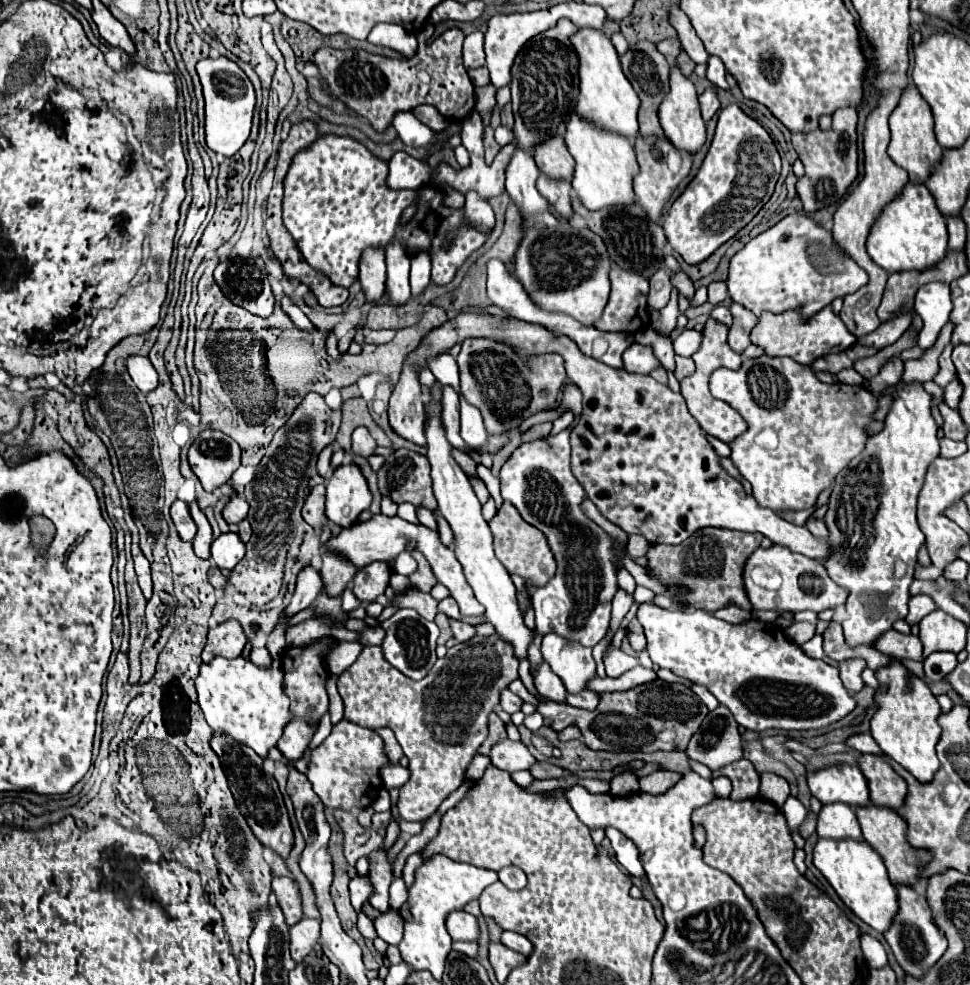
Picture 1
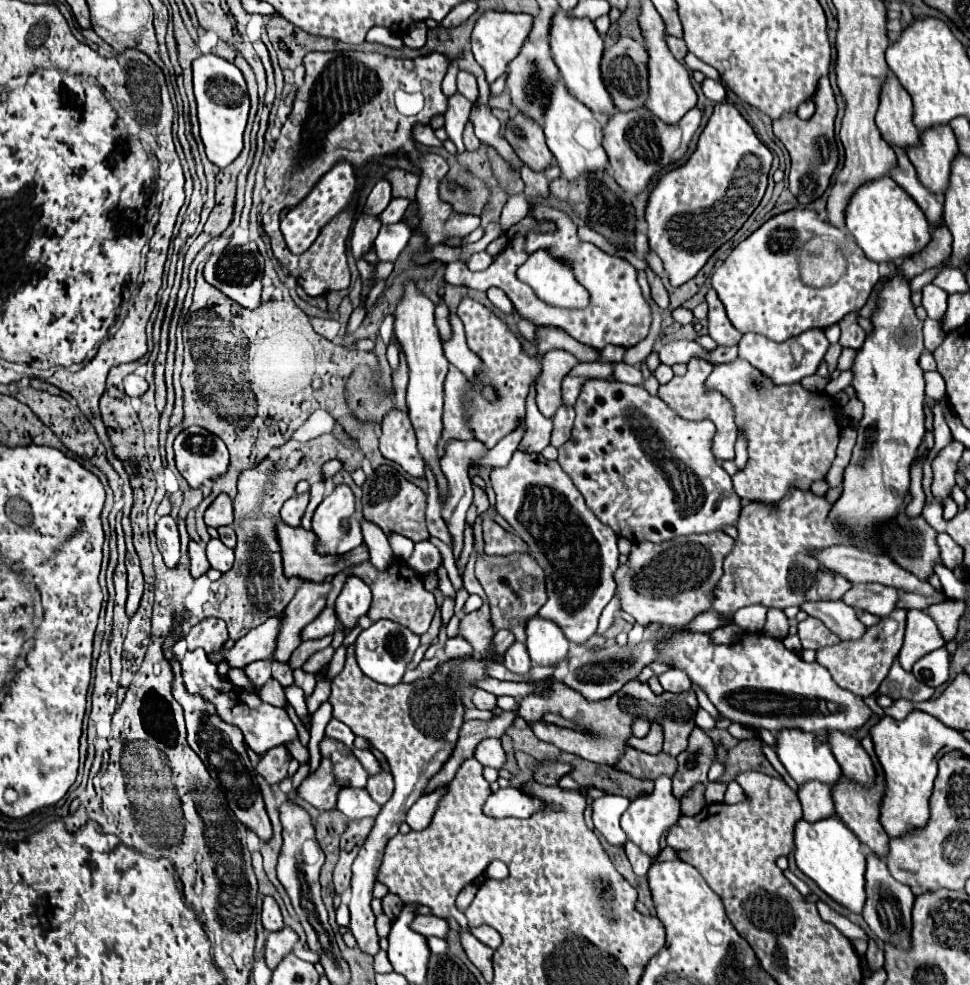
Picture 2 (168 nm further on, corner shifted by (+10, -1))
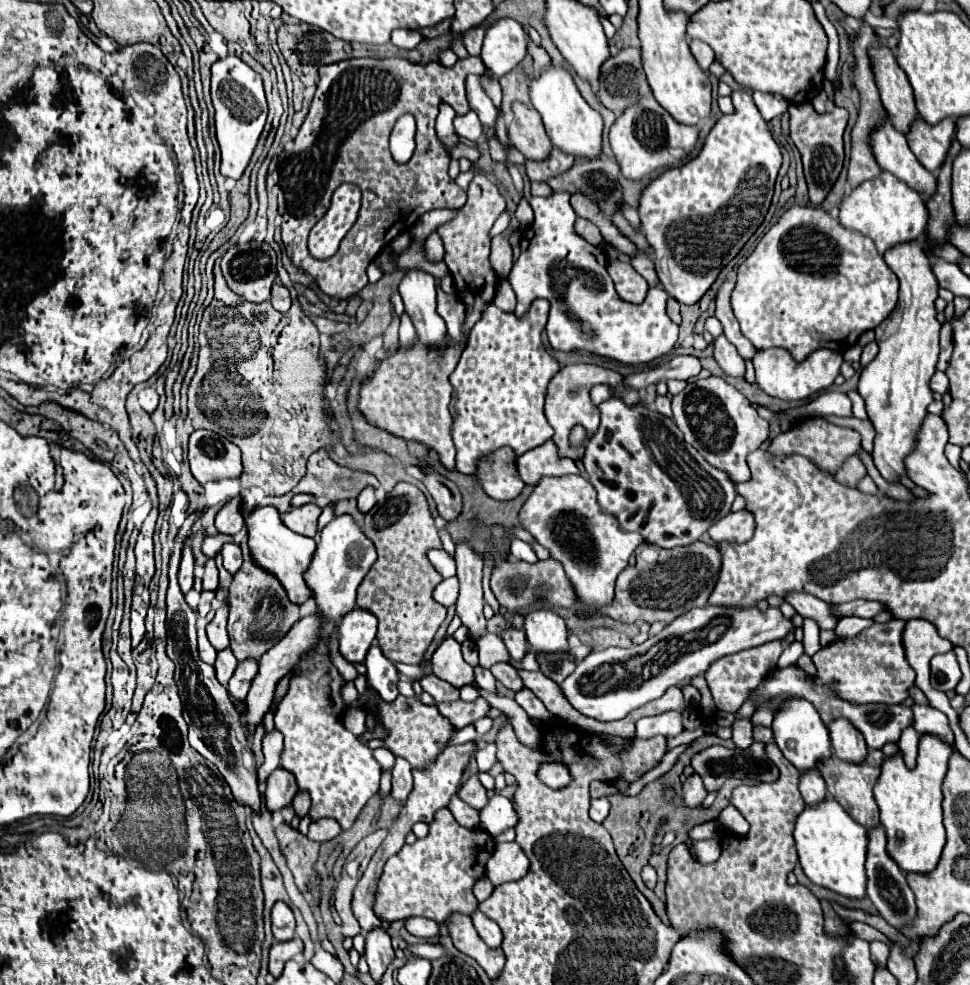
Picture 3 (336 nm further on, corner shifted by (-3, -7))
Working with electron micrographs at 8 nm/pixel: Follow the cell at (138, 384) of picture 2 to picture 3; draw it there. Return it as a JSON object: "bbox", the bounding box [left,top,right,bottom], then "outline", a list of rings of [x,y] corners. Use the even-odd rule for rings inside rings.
{"bbox":[139,387,159,413],"outline":[[[153,387],[143,389],[143,391],[139,393],[139,403],[141,403],[141,407],[143,407],[147,413],[153,413],[155,407],[157,407],[157,403],[159,403],[159,395],[157,395],[157,391],[155,391]]]}

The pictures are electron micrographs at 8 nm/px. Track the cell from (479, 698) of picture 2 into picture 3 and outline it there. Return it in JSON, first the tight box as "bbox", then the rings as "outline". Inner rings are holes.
{"bbox":[437,699,491,729],"outline":[[[457,699],[449,703],[437,703],[437,709],[449,721],[449,725],[453,725],[453,729],[463,729],[465,725],[471,725],[473,721],[485,717],[491,707],[485,699],[475,699],[471,703]]]}

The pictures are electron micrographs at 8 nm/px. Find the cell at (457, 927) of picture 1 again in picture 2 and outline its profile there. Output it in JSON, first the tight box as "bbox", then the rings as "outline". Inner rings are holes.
{"bbox":[412,915,450,937],"outline":[[[418,915],[414,921],[412,921],[412,927],[416,927],[416,931],[420,931],[422,935],[430,937],[446,937],[450,927],[448,927],[448,921],[442,919],[442,917],[436,917],[436,915]]]}

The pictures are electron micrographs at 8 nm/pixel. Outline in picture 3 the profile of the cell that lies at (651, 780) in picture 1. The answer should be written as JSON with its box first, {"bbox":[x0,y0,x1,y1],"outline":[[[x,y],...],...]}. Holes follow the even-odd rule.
{"bbox":[681,775,707,807],"outline":[[[693,775],[693,777],[689,777],[689,779],[683,783],[681,803],[683,803],[685,807],[699,807],[701,801],[705,799],[705,795],[707,795],[707,791],[705,791],[705,787],[703,787],[703,781],[701,781],[697,775]]]}

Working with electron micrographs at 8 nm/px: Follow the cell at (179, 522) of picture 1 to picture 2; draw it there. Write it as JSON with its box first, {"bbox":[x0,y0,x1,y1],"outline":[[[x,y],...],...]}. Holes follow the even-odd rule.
{"bbox":[156,515,180,567],"outline":[[[170,515],[160,517],[156,523],[156,539],[158,539],[158,549],[168,563],[168,567],[174,567],[180,561],[180,535],[176,521]]]}

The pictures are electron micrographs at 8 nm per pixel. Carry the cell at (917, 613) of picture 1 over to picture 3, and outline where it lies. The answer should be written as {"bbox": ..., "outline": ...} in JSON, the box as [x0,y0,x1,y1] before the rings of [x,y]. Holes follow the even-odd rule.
{"bbox":[813,619,915,705],"outline":[[[891,619],[887,623],[873,623],[855,637],[839,637],[831,645],[821,647],[813,657],[815,681],[819,685],[829,685],[831,691],[843,701],[863,705],[863,703],[903,703],[909,697],[909,689],[915,681],[915,673],[905,661],[905,651],[901,645],[905,621]]]}

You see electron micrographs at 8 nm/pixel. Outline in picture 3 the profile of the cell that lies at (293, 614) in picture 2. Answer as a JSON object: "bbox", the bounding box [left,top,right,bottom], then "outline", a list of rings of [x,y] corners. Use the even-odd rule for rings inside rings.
{"bbox":[241,615,317,735],"outline":[[[309,615],[309,617],[301,619],[273,649],[269,649],[269,653],[265,653],[265,657],[261,657],[259,671],[257,671],[257,675],[255,675],[255,679],[251,683],[249,695],[245,699],[245,709],[241,711],[241,719],[243,719],[243,725],[249,731],[249,735],[255,733],[255,727],[263,721],[263,717],[271,709],[275,687],[277,687],[279,679],[283,679],[293,669],[293,665],[297,665],[297,657],[301,657],[301,653],[305,649],[309,649],[309,645],[313,645],[313,633],[317,633],[317,617]]]}

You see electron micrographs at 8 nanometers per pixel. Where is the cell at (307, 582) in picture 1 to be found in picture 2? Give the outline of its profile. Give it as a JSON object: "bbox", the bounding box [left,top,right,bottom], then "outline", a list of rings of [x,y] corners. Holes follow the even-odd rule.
{"bbox":[224,615,280,669],"outline":[[[280,615],[268,617],[262,625],[254,627],[252,631],[248,631],[248,635],[238,639],[234,649],[226,649],[224,657],[228,665],[242,669],[244,665],[258,659],[272,661],[276,651],[276,639],[280,633],[280,621]]]}

